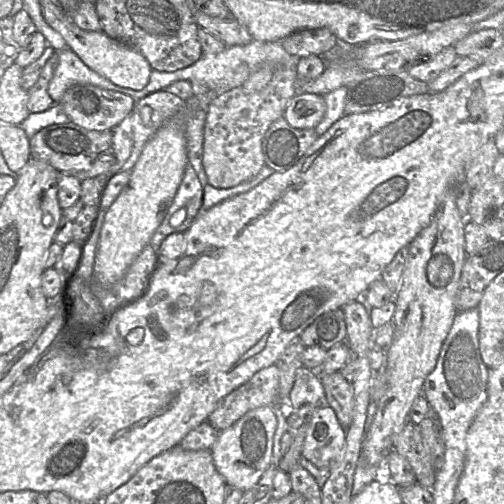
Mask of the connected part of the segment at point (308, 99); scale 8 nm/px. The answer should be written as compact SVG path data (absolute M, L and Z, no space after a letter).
M296 94L288 103L284 118L297 129L315 129L325 115L326 102L320 94Z

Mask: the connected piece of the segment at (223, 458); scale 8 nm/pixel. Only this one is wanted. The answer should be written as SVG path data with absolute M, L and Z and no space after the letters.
M262 406L248 411L233 425L219 431L210 451L216 469L227 485L235 486L244 492L257 484L265 470L273 464L273 437L277 424L273 407Z

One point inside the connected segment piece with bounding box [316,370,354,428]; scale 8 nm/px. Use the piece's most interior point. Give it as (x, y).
(339, 393)

